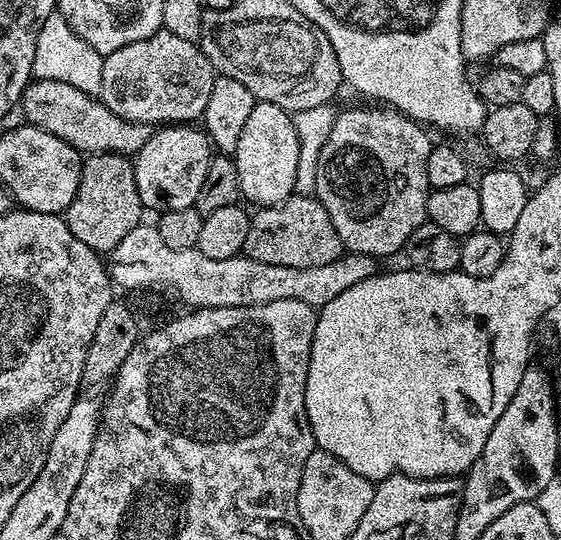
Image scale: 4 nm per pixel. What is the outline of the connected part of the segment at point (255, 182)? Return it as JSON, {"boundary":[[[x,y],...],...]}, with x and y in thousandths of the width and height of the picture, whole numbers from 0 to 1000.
{"boundary":[[[456,189],[451,209],[437,222],[437,239],[430,239],[430,261],[422,261],[415,289],[422,322],[430,326],[431,367],[462,383],[485,383],[519,367],[529,335],[531,289],[533,256],[524,219],[494,194]]]}

